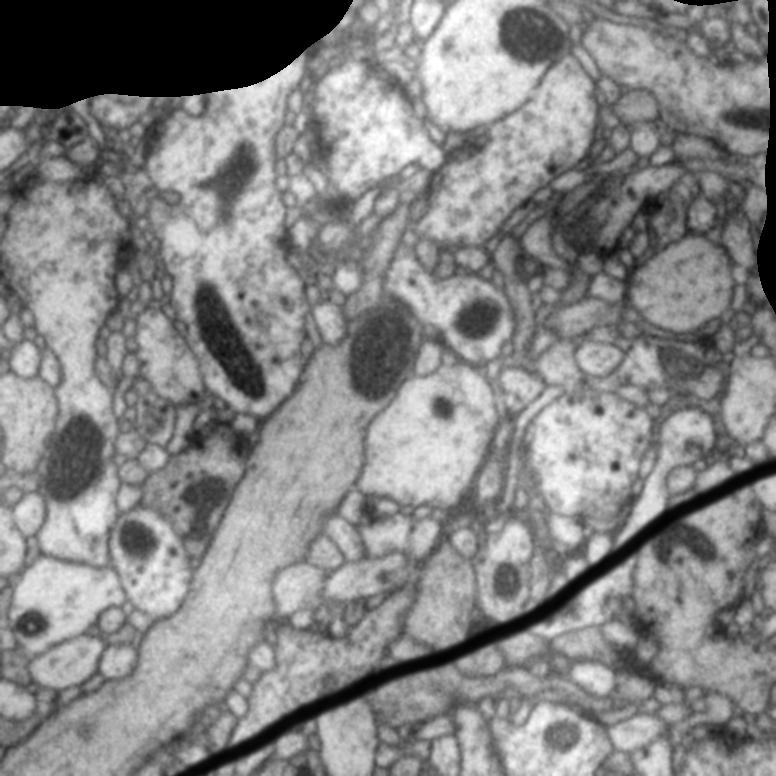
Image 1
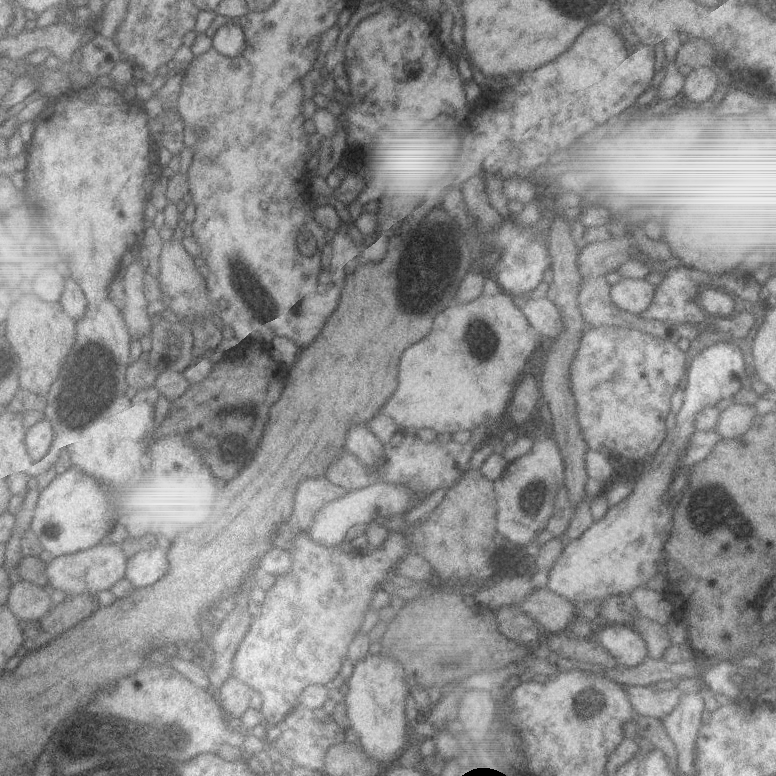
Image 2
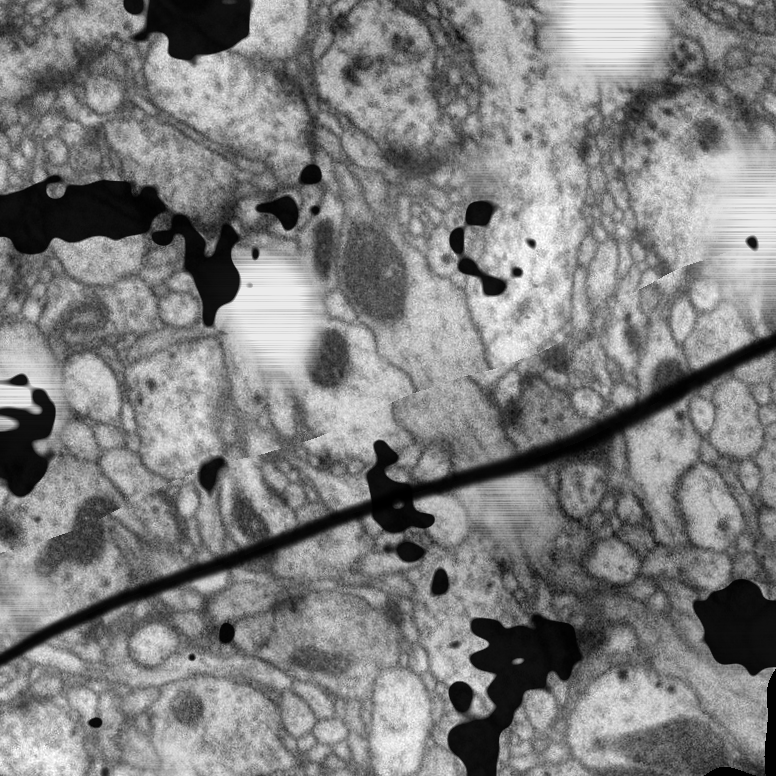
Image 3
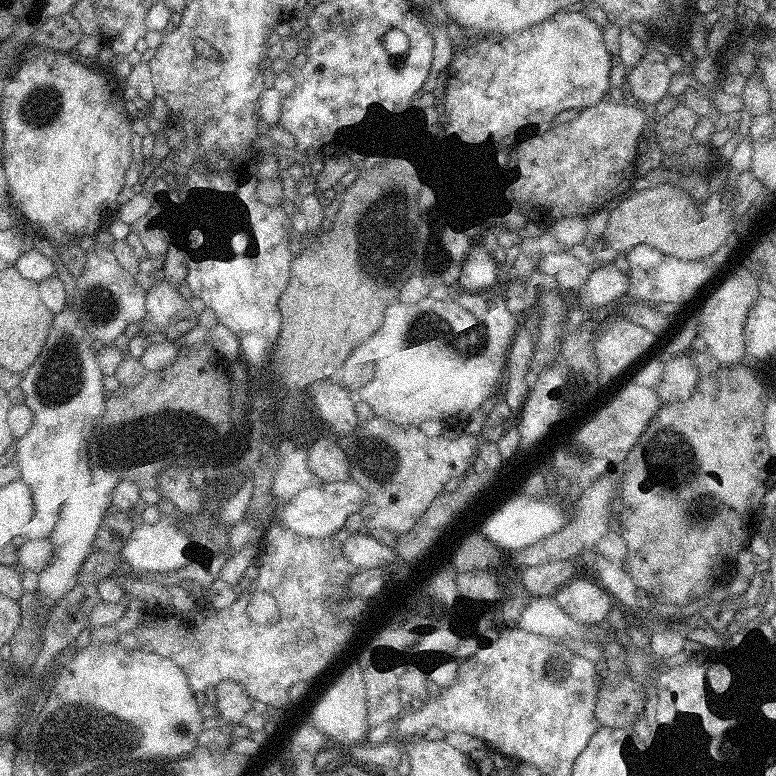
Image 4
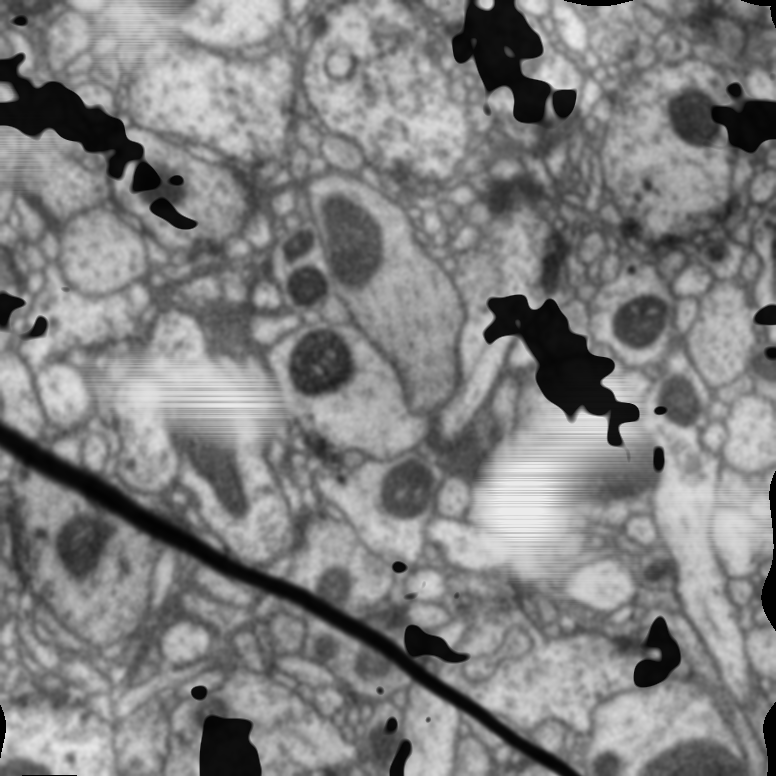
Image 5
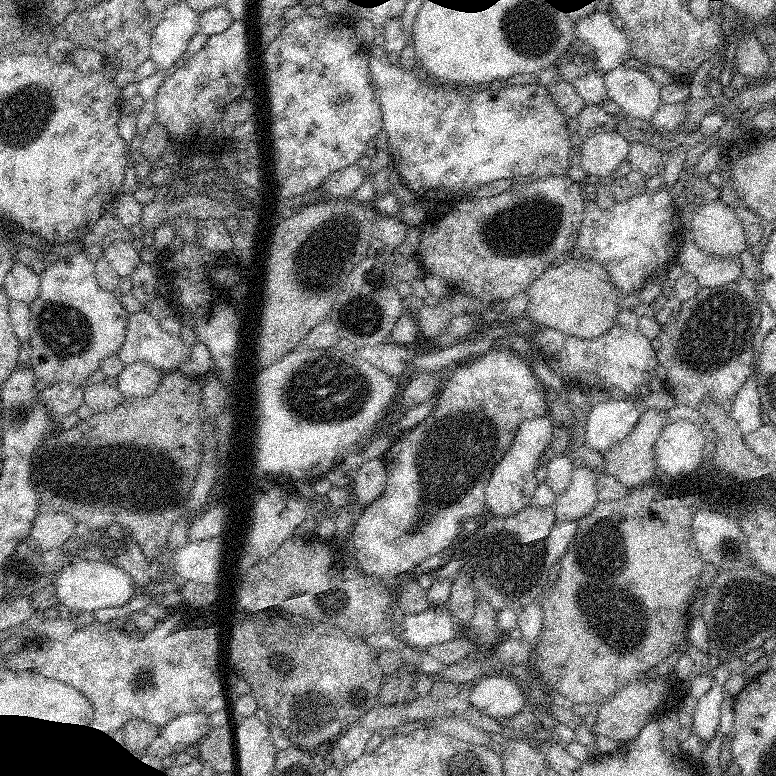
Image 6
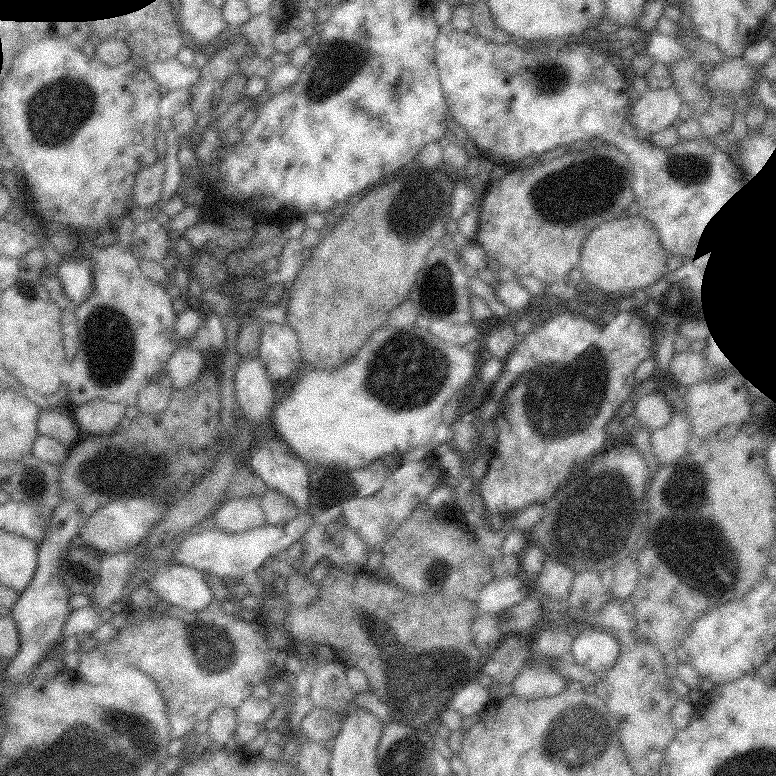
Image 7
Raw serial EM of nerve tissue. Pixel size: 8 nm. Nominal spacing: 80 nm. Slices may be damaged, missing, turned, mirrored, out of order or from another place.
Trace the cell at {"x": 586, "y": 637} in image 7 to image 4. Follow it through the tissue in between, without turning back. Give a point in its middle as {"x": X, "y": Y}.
{"x": 583, "y": 601}

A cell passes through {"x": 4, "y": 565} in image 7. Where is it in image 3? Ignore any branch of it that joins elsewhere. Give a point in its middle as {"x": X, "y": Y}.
{"x": 711, "y": 516}

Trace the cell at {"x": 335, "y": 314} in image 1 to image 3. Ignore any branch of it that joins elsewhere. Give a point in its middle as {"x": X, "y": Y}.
{"x": 438, "y": 256}

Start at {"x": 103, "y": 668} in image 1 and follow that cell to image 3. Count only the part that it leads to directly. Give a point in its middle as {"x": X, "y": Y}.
{"x": 614, "y": 561}

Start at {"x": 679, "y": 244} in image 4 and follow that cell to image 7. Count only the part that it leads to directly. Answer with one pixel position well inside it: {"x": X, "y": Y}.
{"x": 625, "y": 254}

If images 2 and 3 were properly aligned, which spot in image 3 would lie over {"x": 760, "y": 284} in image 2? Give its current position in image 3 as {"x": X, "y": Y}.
{"x": 41, "y": 294}

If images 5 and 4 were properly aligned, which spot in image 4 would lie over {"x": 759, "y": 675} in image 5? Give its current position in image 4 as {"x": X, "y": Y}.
{"x": 11, "y": 640}

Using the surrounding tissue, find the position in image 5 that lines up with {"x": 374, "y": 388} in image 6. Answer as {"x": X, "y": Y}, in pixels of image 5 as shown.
{"x": 291, "y": 360}

